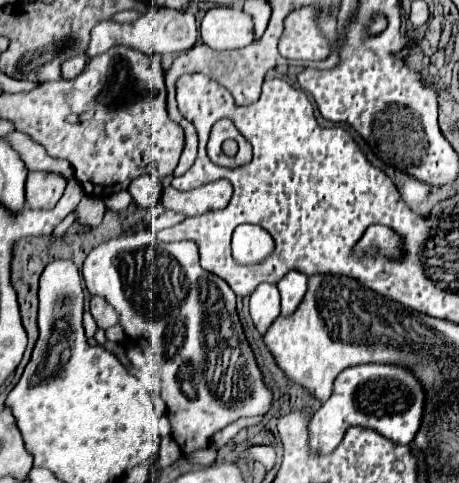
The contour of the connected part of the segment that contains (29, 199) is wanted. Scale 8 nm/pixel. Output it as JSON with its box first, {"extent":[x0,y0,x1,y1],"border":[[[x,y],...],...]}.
{"extent":[26,172,66,210],"border":[[[30,172],[26,180],[26,204],[32,210],[50,210],[62,198],[66,180],[52,172]]]}

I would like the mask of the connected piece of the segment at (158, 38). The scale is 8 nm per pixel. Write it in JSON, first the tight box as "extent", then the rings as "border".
{"extent":[88,8,198,56],"border":[[[150,8],[146,14],[142,14],[132,24],[118,24],[118,22],[100,22],[92,28],[92,40],[88,48],[88,56],[100,56],[102,52],[108,52],[114,46],[126,46],[138,52],[144,52],[146,56],[152,54],[180,54],[194,46],[198,38],[196,22],[190,12],[174,10],[174,8]]]}

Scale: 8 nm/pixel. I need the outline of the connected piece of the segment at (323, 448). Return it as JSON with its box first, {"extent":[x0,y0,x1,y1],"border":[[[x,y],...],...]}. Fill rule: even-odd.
{"extent":[310,364,426,454],"border":[[[358,364],[346,368],[334,384],[332,396],[316,410],[310,420],[310,446],[316,452],[330,454],[344,432],[350,426],[374,428],[382,436],[390,438],[396,444],[410,444],[418,434],[422,422],[422,404],[426,400],[426,392],[414,376],[414,372],[406,366],[398,364]]]}

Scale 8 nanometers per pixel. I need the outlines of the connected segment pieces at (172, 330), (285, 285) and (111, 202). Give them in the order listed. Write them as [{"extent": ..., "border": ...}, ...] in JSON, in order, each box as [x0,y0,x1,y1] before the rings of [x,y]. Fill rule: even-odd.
[{"extent":[82,230,272,460],"border":[[[138,230],[128,236],[112,238],[102,246],[96,246],[84,260],[82,278],[90,296],[102,296],[118,312],[118,322],[124,334],[140,344],[140,350],[156,360],[160,384],[160,396],[168,406],[170,434],[182,450],[182,458],[190,460],[196,450],[208,446],[210,438],[244,416],[264,416],[272,408],[272,392],[264,384],[264,376],[256,364],[256,356],[244,336],[238,312],[236,296],[232,288],[218,276],[204,272],[198,258],[198,246],[194,242],[164,244],[154,240],[142,254],[138,254],[136,234],[150,234]],[[204,328],[214,328],[214,338],[204,334]]]},{"extent":[278,272,308,316],"border":[[[288,272],[280,282],[278,290],[282,294],[282,314],[288,316],[296,310],[300,300],[304,298],[307,290],[308,277],[302,272]]]},{"extent":[104,190,132,210],"border":[[[124,190],[124,192],[116,192],[116,194],[110,194],[110,196],[104,198],[104,204],[106,204],[106,208],[110,208],[110,210],[124,210],[130,202],[132,202],[132,198],[128,196],[126,190]]]}]

